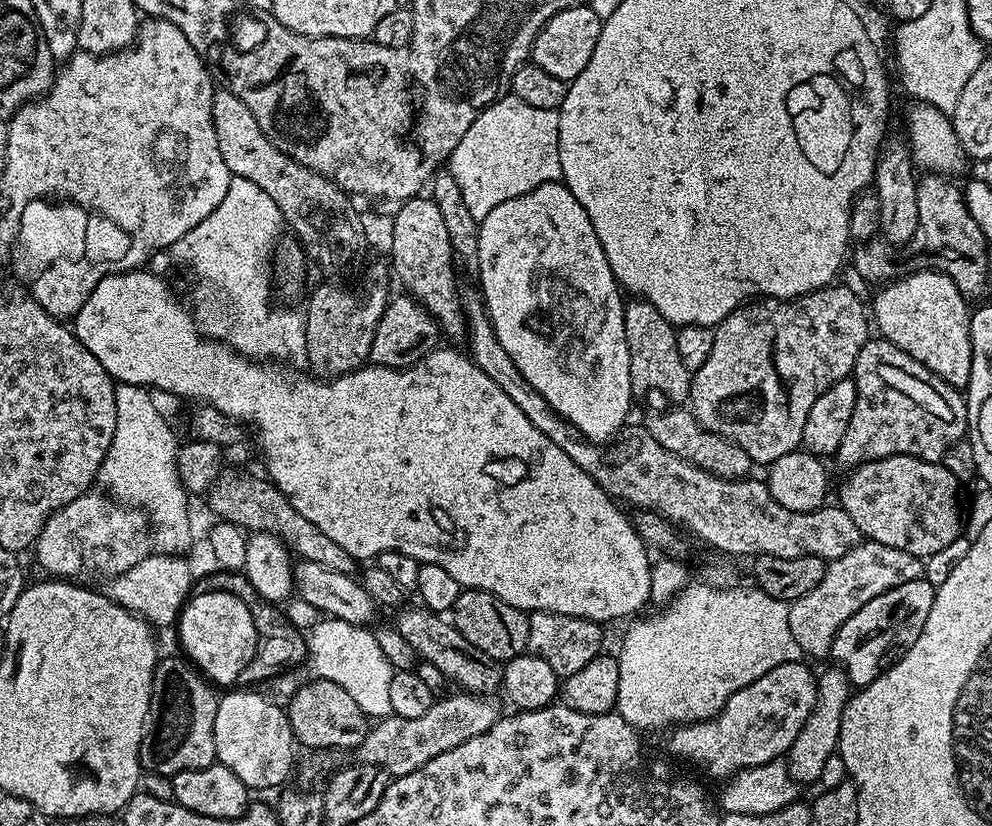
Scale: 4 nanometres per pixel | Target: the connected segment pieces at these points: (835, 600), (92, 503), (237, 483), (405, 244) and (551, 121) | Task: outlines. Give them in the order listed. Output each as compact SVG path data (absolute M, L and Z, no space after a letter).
M869 539L846 550L842 558L827 561L822 582L818 582L818 586L814 586L810 594L791 601L790 604L790 632L798 643L801 653L816 658L829 657L833 640L841 629L842 623L846 622L846 618L858 614L858 610L862 610L862 606L866 606L870 598L878 598L878 594L886 594L886 590L894 590L894 586L902 586L902 582L914 582L921 579L925 575L924 564L925 561L921 557L906 554L906 550L894 550L894 546L882 546Z
M89 490L46 521L36 539L35 552L37 562L48 571L45 573L81 586L100 586L125 576L150 555L149 519L138 508Z
M224 470L208 489L206 499L216 518L243 528L245 533L272 533L300 560L318 562L318 566L326 566L326 570L338 570L338 574L357 575L358 561L349 552L342 550L338 542L331 540L327 534L322 534L322 530L314 526L314 522L302 518L302 514L294 510L294 506L276 489L271 480L267 478L259 480L258 477L247 476L244 472Z
M427 195L412 196L399 205L392 220L392 260L390 268L405 284L407 295L424 305L436 319L441 333L452 340L463 341L466 336L464 307L460 301L461 285L456 284L458 264L454 259L450 234L446 232L445 219L435 201Z
M511 94L501 95L500 99L478 114L474 126L470 126L466 134L462 134L462 142L454 146L446 164L454 181L461 187L467 209L477 221L484 220L486 214L494 210L494 206L502 206L502 202L510 202L510 198L518 198L538 186L554 184L561 179L562 166L558 158L559 121L559 111L538 110L538 106L530 106Z

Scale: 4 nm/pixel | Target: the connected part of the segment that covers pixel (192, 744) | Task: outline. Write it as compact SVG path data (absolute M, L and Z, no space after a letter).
M177 656L156 661L150 727L140 747L140 767L144 772L171 777L182 770L202 770L217 763L214 750L217 693L212 693L213 685L187 659Z

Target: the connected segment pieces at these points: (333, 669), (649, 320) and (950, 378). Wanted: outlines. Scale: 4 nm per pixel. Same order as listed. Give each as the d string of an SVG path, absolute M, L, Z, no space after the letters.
M320 618L320 621L313 626L312 636L310 632L307 641L310 664L316 667L315 675L319 679L329 680L342 686L342 690L346 690L346 694L350 694L350 698L354 698L354 702L358 702L358 706L362 706L362 710L369 718L383 718L392 715L390 678L394 669L390 666L390 662L386 662L386 654L382 654L376 641L376 633L371 627L331 618Z
M632 298L624 306L624 325L626 326L626 342L630 346L630 382L633 393L648 392L651 388L657 388L666 399L669 405L680 406L689 399L692 394L692 373L686 370L686 365L682 363L682 357L678 355L678 342L676 341L676 328L650 302L639 298Z
M912 270L885 283L879 289L876 301L870 304L870 316L883 339L898 350L910 354L926 370L938 374L952 388L967 389L970 382L972 343L970 322L972 312L969 301L958 290L949 276L939 270Z

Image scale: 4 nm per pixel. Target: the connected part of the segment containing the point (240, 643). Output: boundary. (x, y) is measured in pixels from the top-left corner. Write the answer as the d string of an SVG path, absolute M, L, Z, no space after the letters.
M196 592L185 603L184 611L180 613L179 628L180 644L185 652L183 655L213 685L235 685L242 670L246 670L250 658L256 656L254 618L250 618L250 610L241 600L234 598L234 594Z

